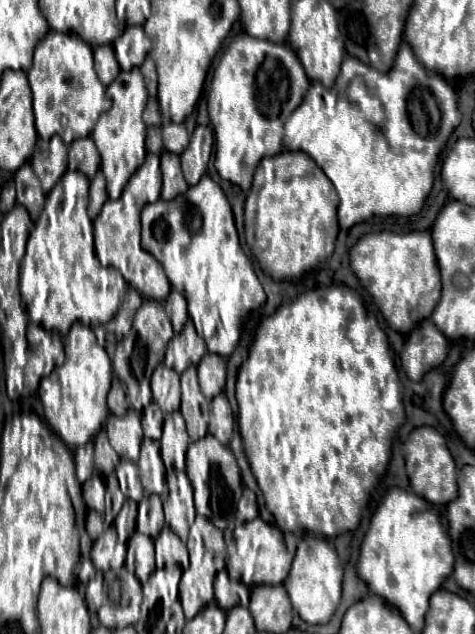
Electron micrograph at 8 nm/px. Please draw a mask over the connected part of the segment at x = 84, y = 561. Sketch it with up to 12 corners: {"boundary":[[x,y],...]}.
{"boundary":[[82,557],[77,579],[87,584],[96,570],[90,558]]}

